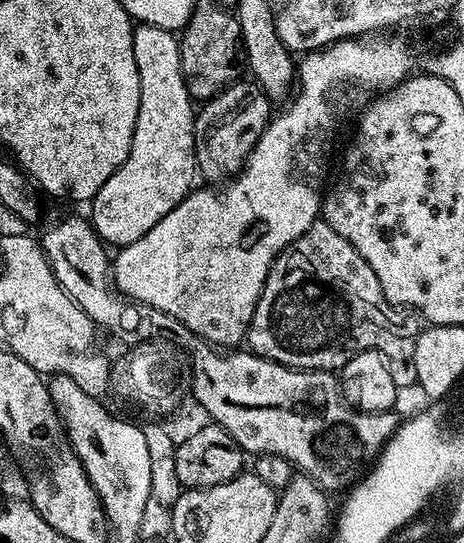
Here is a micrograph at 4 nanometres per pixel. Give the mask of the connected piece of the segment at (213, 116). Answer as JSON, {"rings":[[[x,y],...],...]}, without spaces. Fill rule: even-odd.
{"rings":[[[240,79],[206,101],[195,118],[195,166],[207,182],[223,182],[243,171],[249,154],[257,146],[273,115],[273,102],[250,79]]]}

